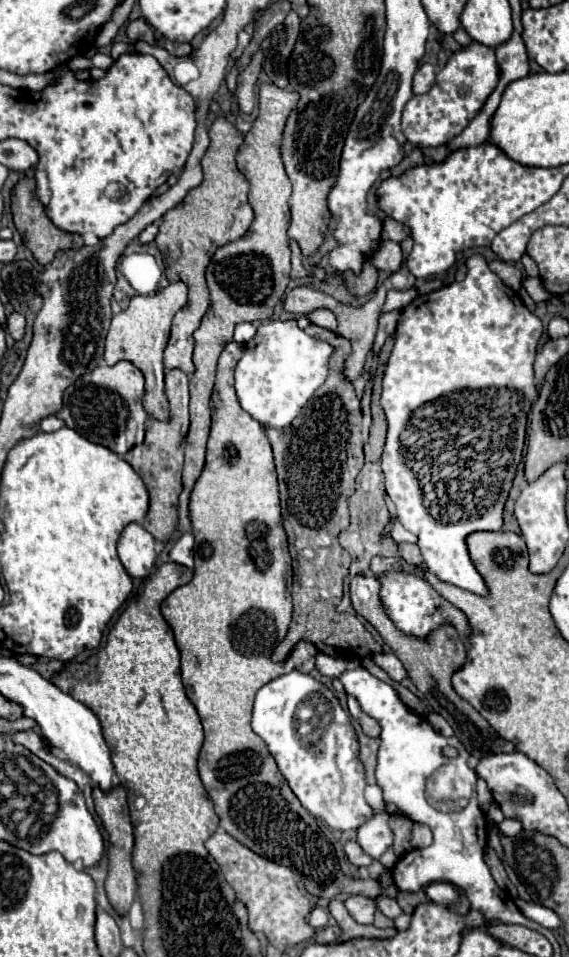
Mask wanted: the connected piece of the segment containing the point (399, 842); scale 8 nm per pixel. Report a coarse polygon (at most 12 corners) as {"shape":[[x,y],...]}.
{"shape":[[390,816],[394,852],[402,856],[410,846],[412,820]]}

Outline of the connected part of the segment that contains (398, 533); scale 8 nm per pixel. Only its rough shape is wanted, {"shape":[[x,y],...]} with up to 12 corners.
{"shape":[[392,522],[392,538],[396,543],[414,543],[418,539],[400,522]]}

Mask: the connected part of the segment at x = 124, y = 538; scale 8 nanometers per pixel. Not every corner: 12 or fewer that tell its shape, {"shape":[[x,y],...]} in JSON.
{"shape":[[128,524],[118,558],[132,578],[146,578],[156,562],[156,540]]}

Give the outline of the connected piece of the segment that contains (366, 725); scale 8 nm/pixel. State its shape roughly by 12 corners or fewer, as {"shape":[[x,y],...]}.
{"shape":[[348,696],[350,714],[370,738],[380,736],[378,722],[360,710],[356,698]]}

